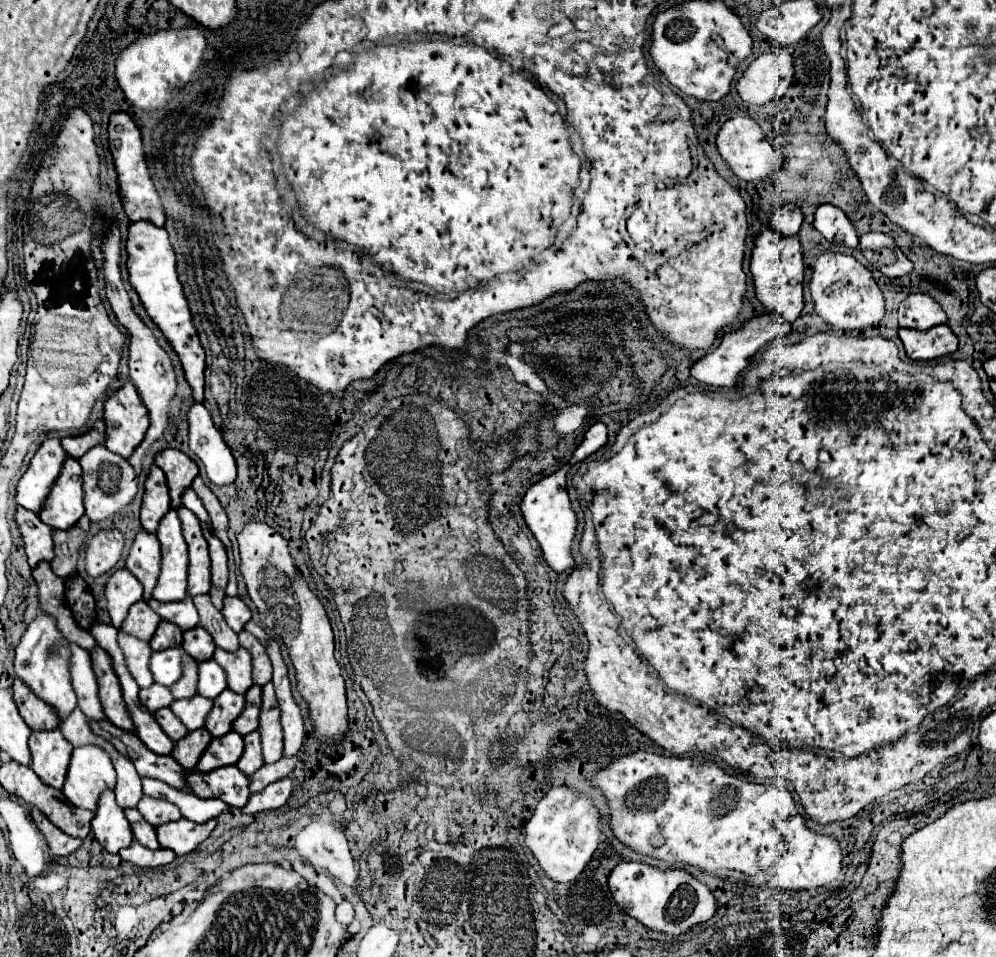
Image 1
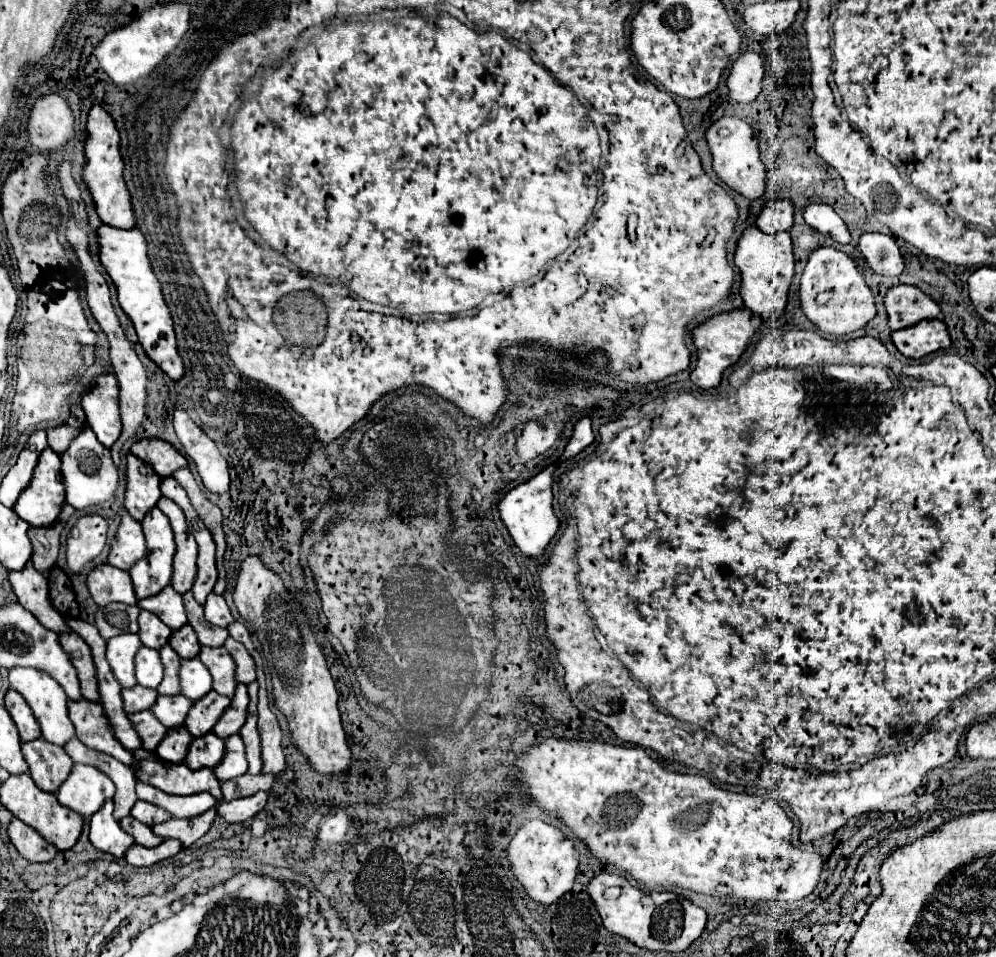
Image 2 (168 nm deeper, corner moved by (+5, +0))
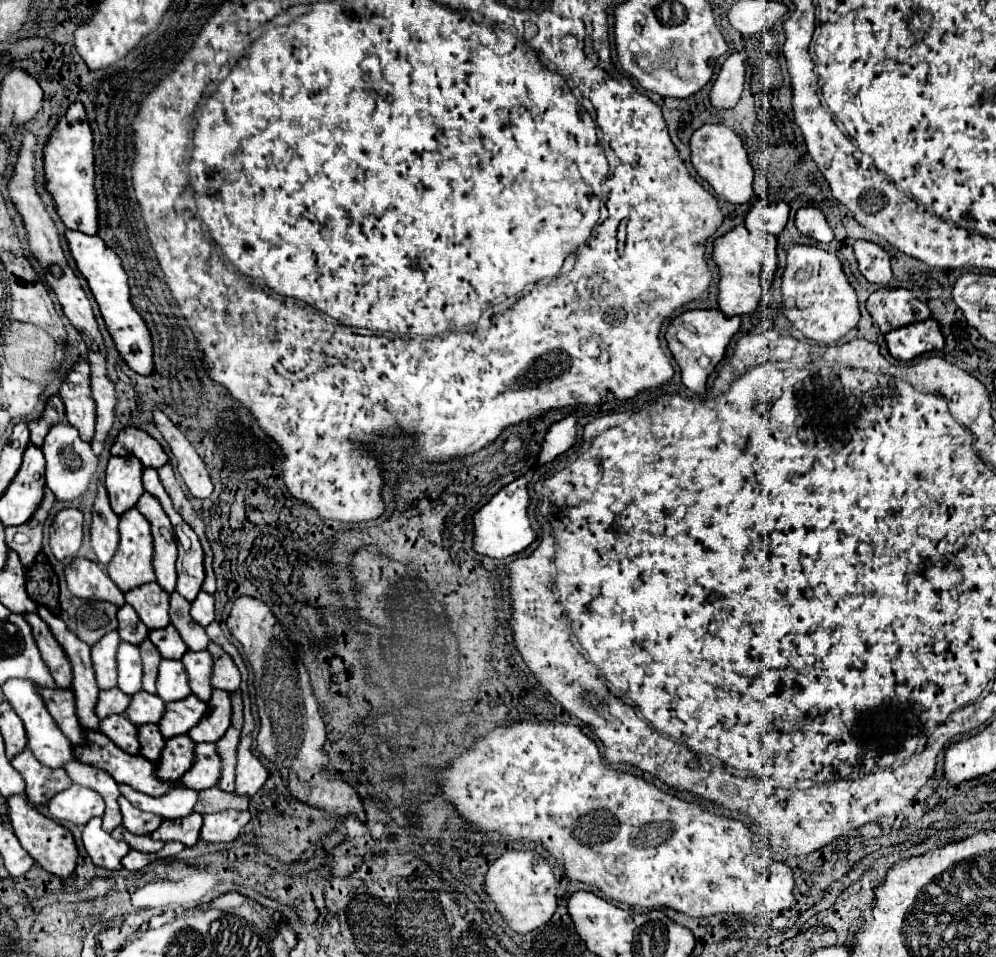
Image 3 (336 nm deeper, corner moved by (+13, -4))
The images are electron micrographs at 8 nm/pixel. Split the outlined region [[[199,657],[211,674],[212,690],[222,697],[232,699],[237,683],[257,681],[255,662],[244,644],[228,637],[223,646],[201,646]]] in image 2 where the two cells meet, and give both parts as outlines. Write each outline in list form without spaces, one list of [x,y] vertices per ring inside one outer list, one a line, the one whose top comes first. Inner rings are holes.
[[[228,637],[223,646],[230,653],[230,657],[234,659],[235,682],[247,685],[250,682],[257,681],[254,659],[252,659],[244,644],[234,640],[232,637]]]
[[[201,646],[199,657],[203,666],[210,671],[212,690],[222,697],[232,699],[237,683],[234,679],[235,662],[228,650],[224,646],[218,648]]]

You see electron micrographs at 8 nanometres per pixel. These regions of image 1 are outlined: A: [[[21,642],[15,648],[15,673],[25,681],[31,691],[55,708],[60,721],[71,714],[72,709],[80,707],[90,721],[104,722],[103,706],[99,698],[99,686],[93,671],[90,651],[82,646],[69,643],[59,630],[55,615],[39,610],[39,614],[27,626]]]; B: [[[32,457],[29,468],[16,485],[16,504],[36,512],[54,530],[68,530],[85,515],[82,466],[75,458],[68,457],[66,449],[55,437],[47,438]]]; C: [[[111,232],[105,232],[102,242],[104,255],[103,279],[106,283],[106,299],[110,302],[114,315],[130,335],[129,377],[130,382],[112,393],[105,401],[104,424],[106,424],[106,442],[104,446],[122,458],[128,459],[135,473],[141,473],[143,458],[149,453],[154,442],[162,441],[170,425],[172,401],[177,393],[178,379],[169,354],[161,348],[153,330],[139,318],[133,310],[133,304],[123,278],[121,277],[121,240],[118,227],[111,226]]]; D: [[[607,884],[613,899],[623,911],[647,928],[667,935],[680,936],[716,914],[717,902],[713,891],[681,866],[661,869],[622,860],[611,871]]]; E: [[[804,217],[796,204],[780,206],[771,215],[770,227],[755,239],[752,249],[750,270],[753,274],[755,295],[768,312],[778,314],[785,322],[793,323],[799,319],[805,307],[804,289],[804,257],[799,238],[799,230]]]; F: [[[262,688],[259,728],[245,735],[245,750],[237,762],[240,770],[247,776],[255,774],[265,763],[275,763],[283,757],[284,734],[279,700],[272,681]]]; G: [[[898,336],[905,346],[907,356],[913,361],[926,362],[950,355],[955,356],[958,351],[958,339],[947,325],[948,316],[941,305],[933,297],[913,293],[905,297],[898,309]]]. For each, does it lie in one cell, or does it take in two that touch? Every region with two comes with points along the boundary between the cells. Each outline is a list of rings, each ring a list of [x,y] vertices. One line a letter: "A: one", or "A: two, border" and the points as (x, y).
A: two, border (70, 643), (70, 682), (74, 689), (77, 706)
B: two, border (68, 457), (64, 461), (56, 480), (50, 487), (39, 514)
C: two, border (130, 380), (148, 412), (149, 423), (144, 437), (127, 458)
D: one
E: two, border (769, 227), (784, 236), (797, 235)
F: two, border (258, 730), (262, 759), (265, 762)
G: two, border (946, 324), (933, 325), (929, 329), (922, 331), (900, 327)

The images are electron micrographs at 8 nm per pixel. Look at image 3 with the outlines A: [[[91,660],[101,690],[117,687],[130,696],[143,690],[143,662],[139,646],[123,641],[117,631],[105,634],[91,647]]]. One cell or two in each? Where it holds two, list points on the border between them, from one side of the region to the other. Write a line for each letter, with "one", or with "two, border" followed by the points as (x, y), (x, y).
A: two, border (123, 641), (117, 647), (114, 655), (117, 668), (117, 686)

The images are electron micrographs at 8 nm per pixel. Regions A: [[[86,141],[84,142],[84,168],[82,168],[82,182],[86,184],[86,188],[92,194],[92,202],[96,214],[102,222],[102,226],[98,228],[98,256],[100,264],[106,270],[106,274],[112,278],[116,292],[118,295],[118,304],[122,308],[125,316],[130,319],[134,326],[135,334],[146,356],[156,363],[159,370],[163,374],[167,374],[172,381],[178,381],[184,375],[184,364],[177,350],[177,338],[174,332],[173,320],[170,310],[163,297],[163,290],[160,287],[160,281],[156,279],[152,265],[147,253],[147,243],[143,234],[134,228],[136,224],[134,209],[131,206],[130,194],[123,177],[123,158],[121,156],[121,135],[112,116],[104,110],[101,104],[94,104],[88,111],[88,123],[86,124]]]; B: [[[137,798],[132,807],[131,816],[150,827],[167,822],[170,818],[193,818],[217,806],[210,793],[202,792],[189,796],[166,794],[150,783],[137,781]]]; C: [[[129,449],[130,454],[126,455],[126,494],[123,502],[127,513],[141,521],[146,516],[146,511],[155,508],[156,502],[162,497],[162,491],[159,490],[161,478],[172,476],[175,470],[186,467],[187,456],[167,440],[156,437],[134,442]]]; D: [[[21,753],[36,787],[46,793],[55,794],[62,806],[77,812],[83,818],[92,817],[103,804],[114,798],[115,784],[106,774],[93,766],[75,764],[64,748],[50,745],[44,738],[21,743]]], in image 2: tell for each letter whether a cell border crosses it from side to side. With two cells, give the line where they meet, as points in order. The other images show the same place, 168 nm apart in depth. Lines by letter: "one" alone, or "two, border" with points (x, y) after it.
A: two, border (103, 225), (118, 227), (133, 228)
B: two, border (139, 799), (153, 802), (165, 809), (172, 817)
C: two, border (130, 453), (145, 461), (161, 477)
D: two, border (75, 764), (65, 779), (55, 793)

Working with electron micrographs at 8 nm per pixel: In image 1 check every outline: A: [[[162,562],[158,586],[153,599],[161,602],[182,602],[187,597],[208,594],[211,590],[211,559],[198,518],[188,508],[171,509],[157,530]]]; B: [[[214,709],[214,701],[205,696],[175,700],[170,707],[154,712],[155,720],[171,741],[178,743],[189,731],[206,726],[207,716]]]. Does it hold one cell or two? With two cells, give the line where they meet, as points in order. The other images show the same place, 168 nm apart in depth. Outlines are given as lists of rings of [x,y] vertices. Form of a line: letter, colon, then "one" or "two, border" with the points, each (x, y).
A: two, border (176, 510), (188, 554), (188, 596)
B: two, border (170, 707), (169, 709), (174, 715), (190, 730)

